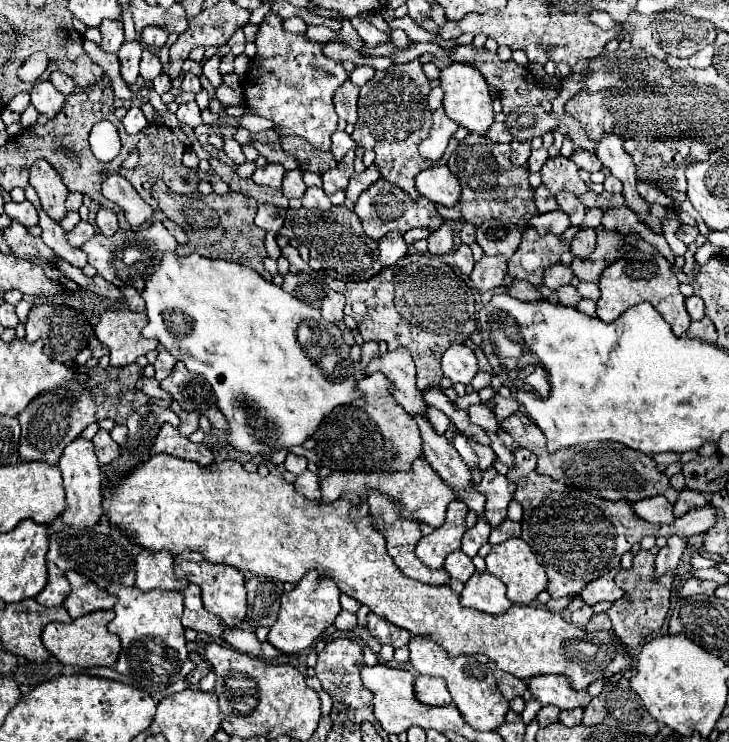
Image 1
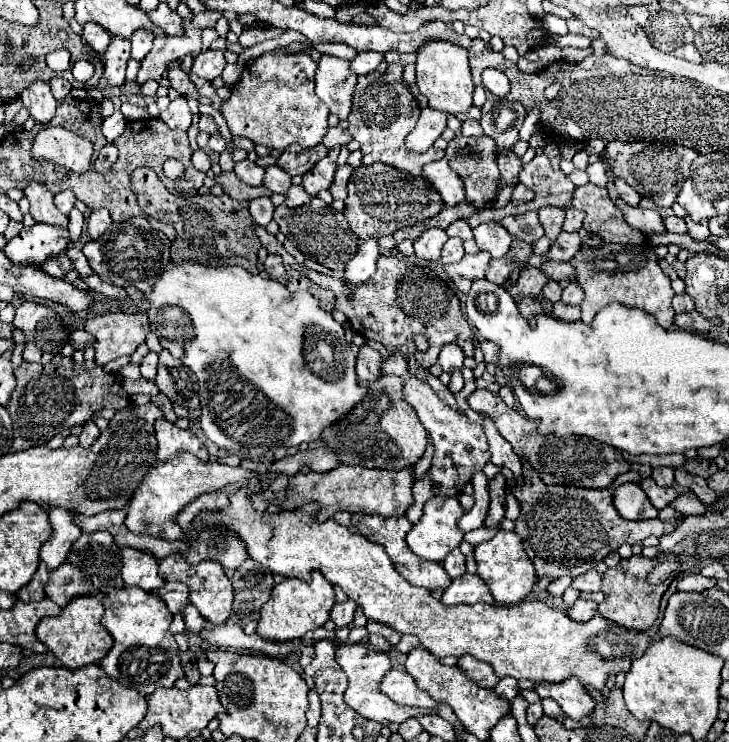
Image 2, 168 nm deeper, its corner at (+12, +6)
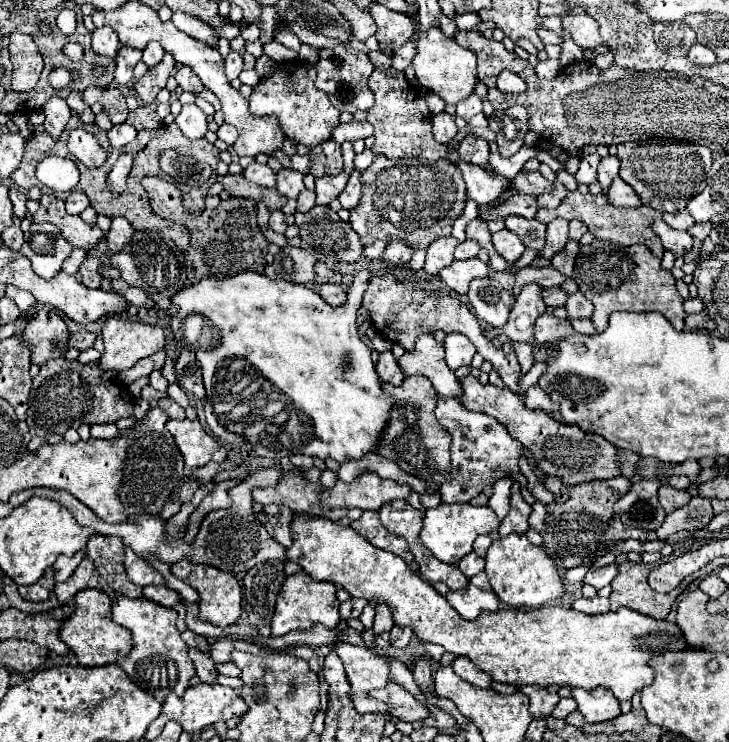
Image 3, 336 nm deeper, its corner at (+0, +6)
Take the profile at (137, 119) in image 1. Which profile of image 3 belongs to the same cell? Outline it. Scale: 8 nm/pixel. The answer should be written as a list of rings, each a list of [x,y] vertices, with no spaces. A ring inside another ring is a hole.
[[[128,122],[112,126],[112,130],[108,132],[108,140],[116,148],[122,148],[122,146],[130,144],[134,138],[136,138],[136,128],[132,124],[128,124]]]

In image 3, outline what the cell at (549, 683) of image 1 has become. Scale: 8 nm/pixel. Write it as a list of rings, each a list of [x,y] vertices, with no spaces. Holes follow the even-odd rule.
[[[598,686],[594,690],[572,688],[572,698],[576,700],[578,712],[584,716],[586,722],[604,722],[604,720],[612,720],[612,718],[616,718],[616,714],[620,714],[618,700],[604,686]]]

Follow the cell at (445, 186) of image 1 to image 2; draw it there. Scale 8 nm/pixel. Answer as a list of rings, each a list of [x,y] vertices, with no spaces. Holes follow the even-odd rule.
[[[448,158],[430,162],[424,166],[422,176],[432,182],[432,186],[440,192],[446,206],[456,206],[464,202],[464,184],[456,172],[452,172]]]

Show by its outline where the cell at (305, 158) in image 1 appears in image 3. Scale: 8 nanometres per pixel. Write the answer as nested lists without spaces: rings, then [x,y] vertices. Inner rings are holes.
[[[326,140],[324,144],[318,144],[308,152],[308,156],[312,160],[308,174],[312,174],[314,178],[320,178],[324,174],[338,174],[342,168],[340,144],[334,140]]]

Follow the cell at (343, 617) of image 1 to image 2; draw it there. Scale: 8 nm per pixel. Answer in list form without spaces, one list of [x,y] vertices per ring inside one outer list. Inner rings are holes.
[[[346,600],[344,604],[334,604],[330,618],[336,622],[338,628],[348,626],[354,620],[354,610],[356,610],[356,602],[354,600]]]

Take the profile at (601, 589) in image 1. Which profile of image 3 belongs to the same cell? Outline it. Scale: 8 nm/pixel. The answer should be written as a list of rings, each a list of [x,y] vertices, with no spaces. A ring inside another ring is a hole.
[[[610,564],[610,566],[604,566],[604,568],[598,568],[598,570],[590,570],[586,576],[584,576],[584,582],[594,586],[596,590],[608,586],[612,582],[612,578],[618,574],[618,568],[616,564]]]

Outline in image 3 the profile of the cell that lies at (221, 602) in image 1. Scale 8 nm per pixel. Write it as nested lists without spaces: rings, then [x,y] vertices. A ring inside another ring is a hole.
[[[180,560],[180,562],[172,564],[172,574],[176,574],[186,584],[190,584],[194,590],[198,590],[198,594],[200,594],[200,618],[202,620],[212,622],[214,626],[226,628],[240,618],[242,592],[240,592],[240,584],[234,578],[234,574],[206,566],[206,564],[192,564],[188,560]]]

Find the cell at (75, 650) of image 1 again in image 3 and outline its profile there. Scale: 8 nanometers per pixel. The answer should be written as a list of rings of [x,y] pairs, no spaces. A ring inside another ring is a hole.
[[[92,588],[82,590],[76,594],[74,602],[76,602],[76,610],[72,616],[68,616],[62,622],[60,640],[76,654],[76,658],[82,666],[92,668],[92,666],[112,664],[130,652],[132,636],[126,628],[112,622],[112,610],[110,610],[112,602],[102,590],[92,590]]]

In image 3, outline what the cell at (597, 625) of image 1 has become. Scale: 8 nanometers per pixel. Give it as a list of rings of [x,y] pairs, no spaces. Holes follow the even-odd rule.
[[[596,596],[596,598],[578,598],[578,600],[574,600],[572,608],[582,612],[582,614],[604,614],[604,612],[610,610],[610,600],[600,598],[600,596]]]

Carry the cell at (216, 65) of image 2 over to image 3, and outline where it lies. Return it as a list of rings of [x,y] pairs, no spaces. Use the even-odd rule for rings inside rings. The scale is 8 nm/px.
[[[230,50],[230,54],[224,58],[224,68],[226,68],[226,76],[228,80],[238,78],[238,74],[242,72],[242,56],[234,50]]]

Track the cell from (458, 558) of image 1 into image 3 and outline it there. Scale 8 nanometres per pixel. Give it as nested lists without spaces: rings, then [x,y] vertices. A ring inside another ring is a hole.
[[[470,552],[470,554],[466,554],[466,556],[458,562],[458,568],[466,574],[466,578],[472,578],[474,574],[478,574],[478,572],[484,570],[484,558],[480,558],[478,554]]]

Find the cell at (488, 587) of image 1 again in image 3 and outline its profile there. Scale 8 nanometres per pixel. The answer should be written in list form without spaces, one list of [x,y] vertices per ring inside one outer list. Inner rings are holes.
[[[468,584],[466,588],[456,592],[448,592],[446,600],[466,620],[474,620],[482,610],[496,612],[500,606],[500,600],[492,590],[482,590],[474,584]]]

